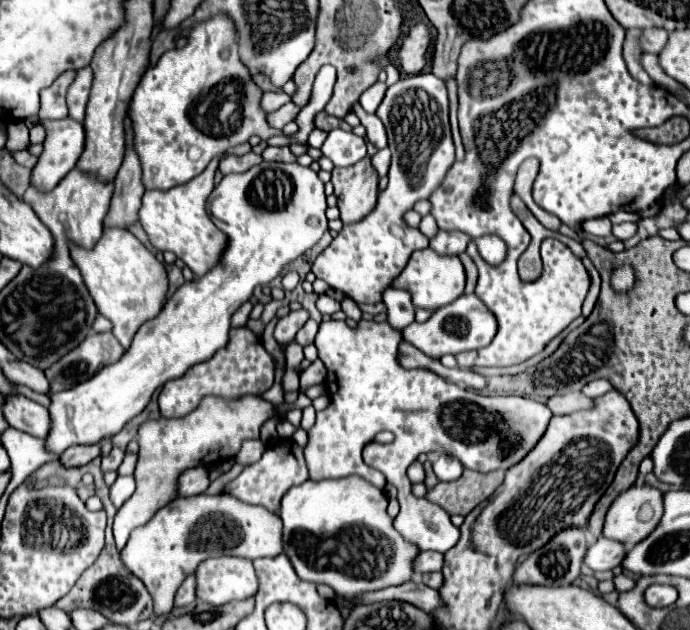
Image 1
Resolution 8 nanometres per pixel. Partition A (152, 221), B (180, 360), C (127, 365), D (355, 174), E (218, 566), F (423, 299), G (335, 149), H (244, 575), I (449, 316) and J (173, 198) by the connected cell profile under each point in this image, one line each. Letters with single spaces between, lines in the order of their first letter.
A J
B C
D
E H
F
G
I

